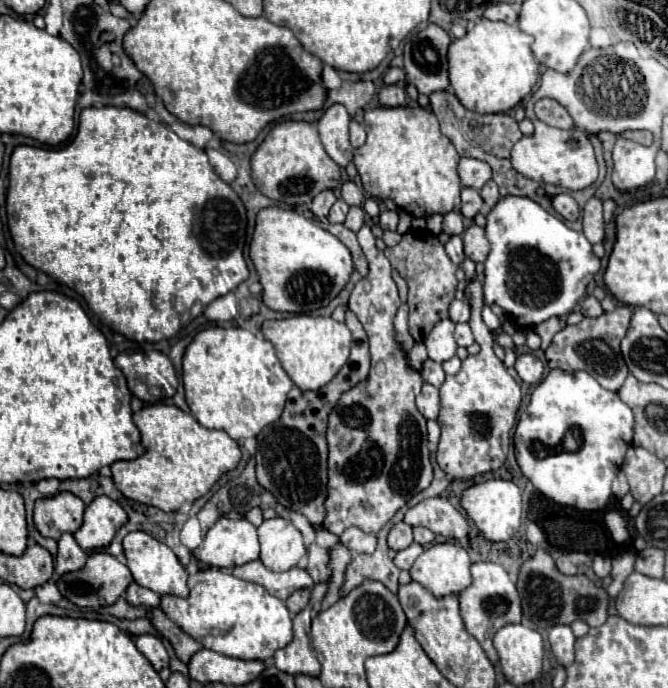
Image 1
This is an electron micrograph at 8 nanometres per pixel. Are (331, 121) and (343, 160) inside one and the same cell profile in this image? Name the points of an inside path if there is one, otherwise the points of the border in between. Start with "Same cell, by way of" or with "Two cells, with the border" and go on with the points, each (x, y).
Same cell, by way of (325, 135), (339, 156)

